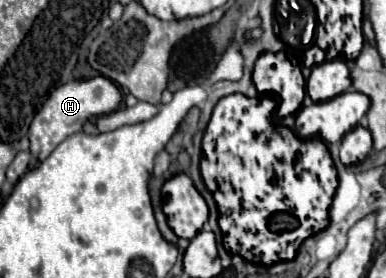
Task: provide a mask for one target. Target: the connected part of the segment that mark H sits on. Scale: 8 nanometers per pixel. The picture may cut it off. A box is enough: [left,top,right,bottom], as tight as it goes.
[29,76,121,160]

